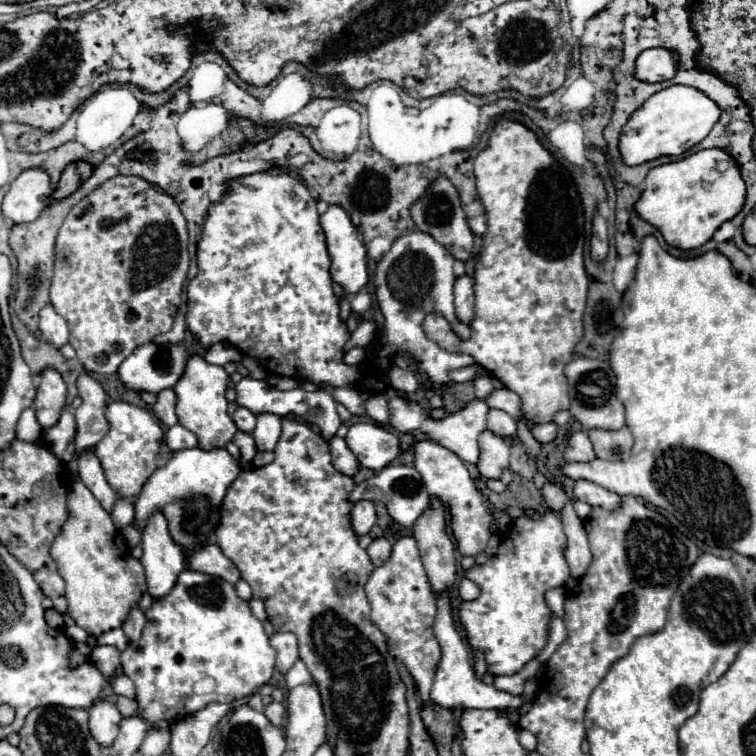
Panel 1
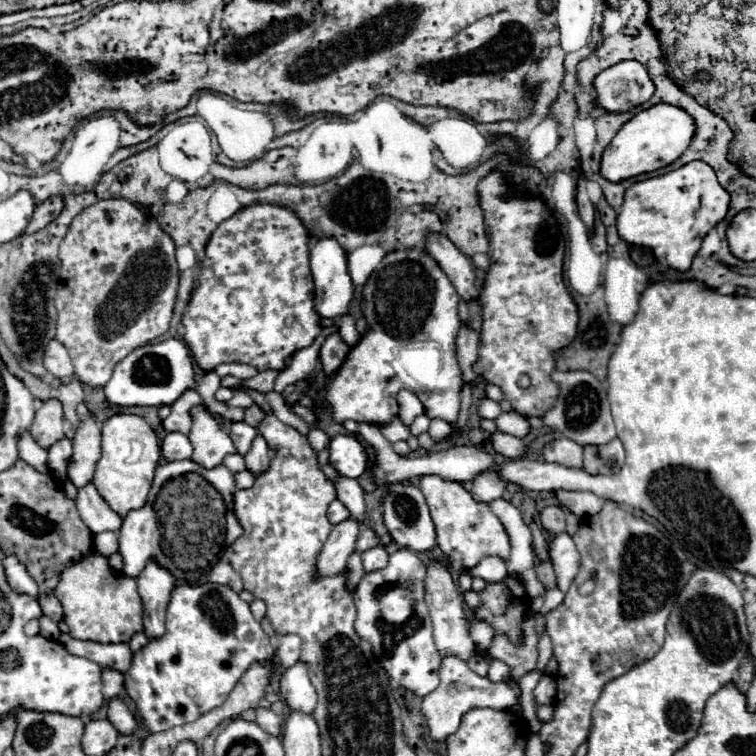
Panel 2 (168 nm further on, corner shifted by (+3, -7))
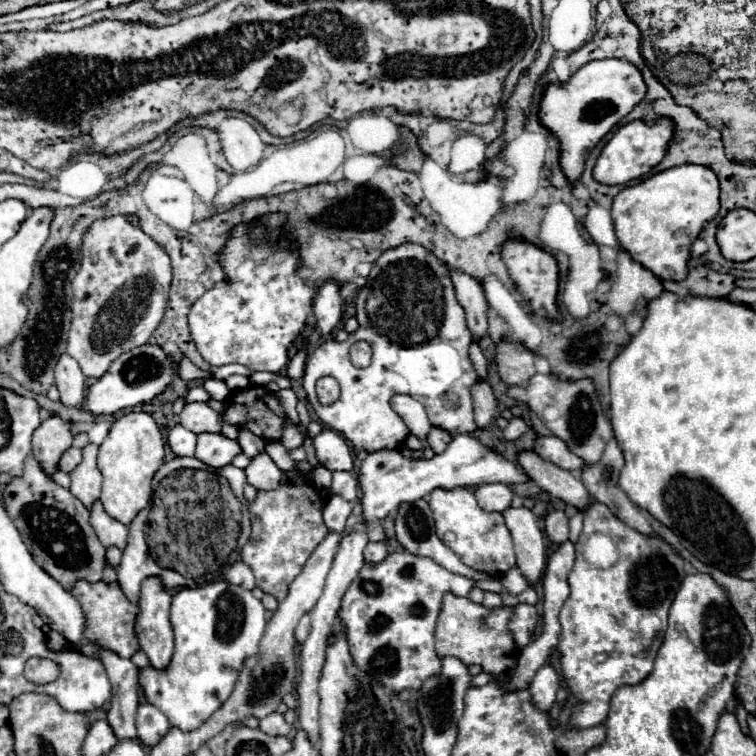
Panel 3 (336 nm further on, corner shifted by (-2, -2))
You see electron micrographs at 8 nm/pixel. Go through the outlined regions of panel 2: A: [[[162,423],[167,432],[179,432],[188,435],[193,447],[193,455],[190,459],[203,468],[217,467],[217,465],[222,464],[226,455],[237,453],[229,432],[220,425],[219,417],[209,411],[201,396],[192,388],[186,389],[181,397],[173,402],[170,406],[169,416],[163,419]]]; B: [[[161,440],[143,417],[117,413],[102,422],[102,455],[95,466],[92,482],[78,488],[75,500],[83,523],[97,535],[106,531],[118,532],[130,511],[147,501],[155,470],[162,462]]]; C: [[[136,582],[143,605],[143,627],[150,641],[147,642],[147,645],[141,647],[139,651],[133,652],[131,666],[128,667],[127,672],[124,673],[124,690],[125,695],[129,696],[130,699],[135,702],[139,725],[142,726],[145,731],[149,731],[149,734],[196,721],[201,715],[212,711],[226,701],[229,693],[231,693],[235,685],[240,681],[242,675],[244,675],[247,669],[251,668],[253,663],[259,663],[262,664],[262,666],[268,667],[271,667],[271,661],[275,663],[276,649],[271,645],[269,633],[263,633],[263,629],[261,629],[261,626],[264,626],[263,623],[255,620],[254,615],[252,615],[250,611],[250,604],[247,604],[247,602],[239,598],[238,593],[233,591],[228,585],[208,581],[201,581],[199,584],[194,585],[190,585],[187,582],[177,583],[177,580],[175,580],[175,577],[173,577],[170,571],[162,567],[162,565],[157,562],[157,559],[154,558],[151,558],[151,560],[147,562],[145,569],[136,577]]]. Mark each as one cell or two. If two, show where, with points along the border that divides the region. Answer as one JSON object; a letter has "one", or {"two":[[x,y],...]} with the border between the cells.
{"A":{"two":[[203,404],[199,403],[189,411],[191,425],[188,434]]},"B":{"two":[[92,481],[98,494],[123,518]]},"C":{"two":[[177,583],[170,593],[168,605],[165,609],[164,632],[162,635],[150,640]]}}

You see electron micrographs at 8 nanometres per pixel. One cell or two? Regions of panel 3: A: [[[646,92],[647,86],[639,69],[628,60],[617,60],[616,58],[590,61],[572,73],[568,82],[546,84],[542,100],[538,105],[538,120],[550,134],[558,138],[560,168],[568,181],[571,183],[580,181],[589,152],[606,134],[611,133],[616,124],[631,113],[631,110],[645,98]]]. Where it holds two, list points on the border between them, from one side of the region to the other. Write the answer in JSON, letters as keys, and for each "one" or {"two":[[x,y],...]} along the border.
{"A":"one"}

